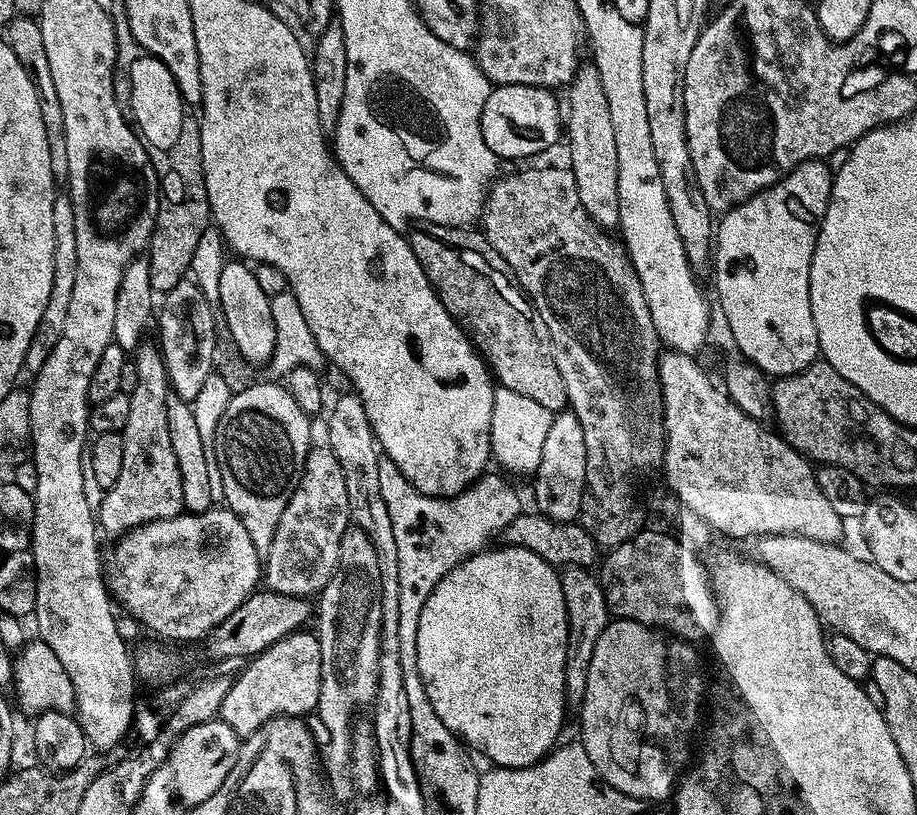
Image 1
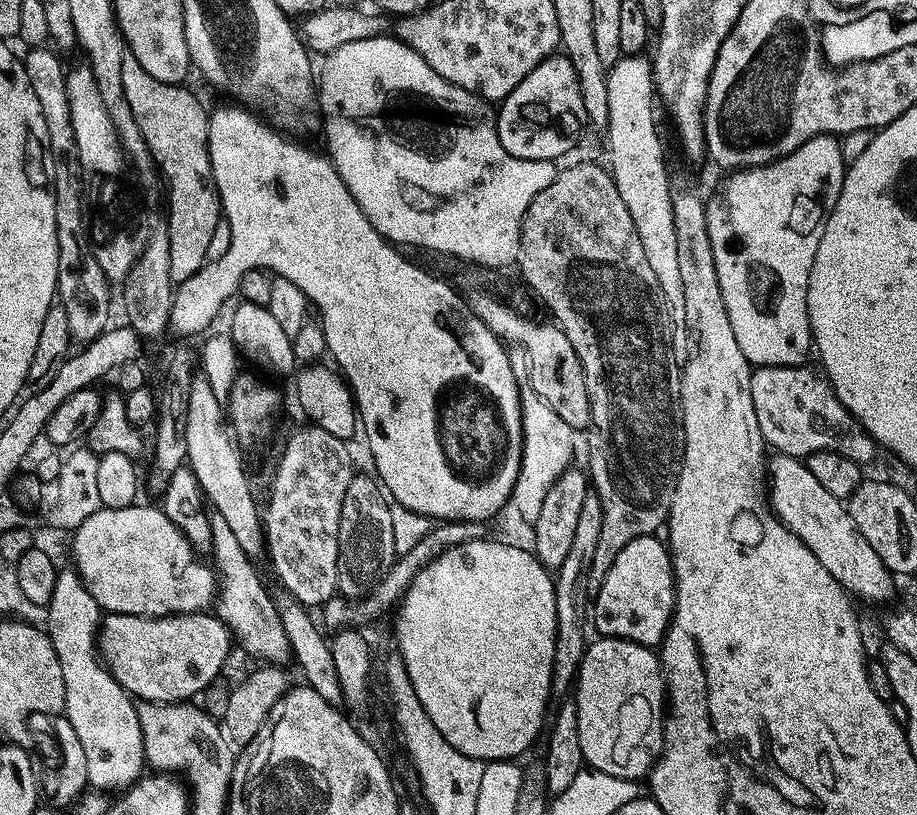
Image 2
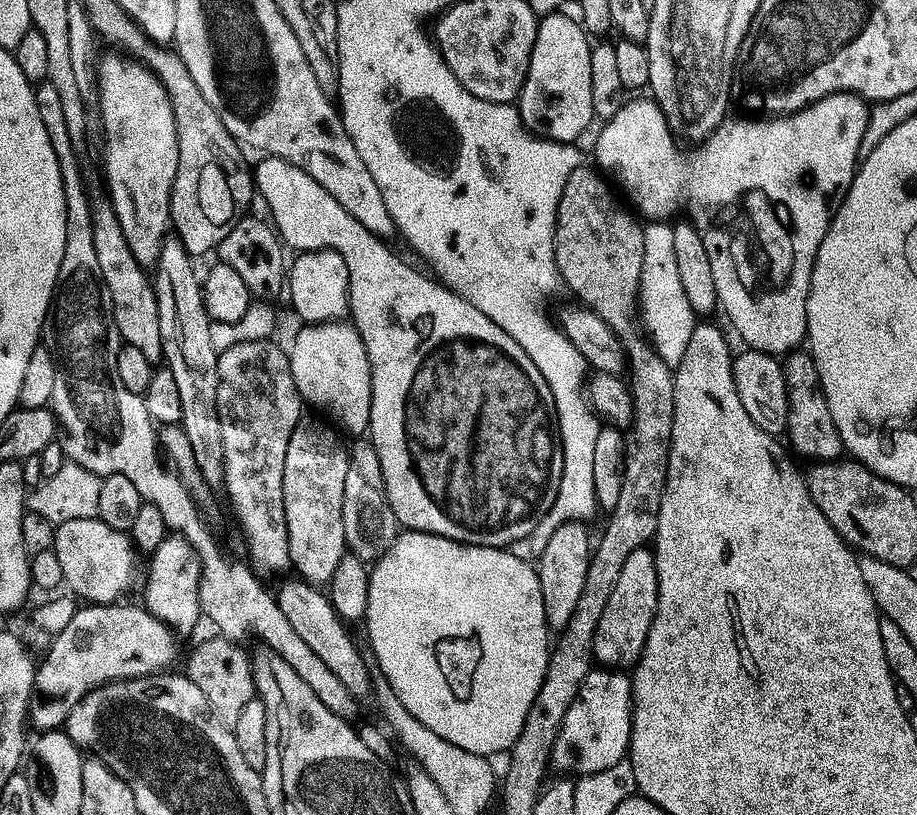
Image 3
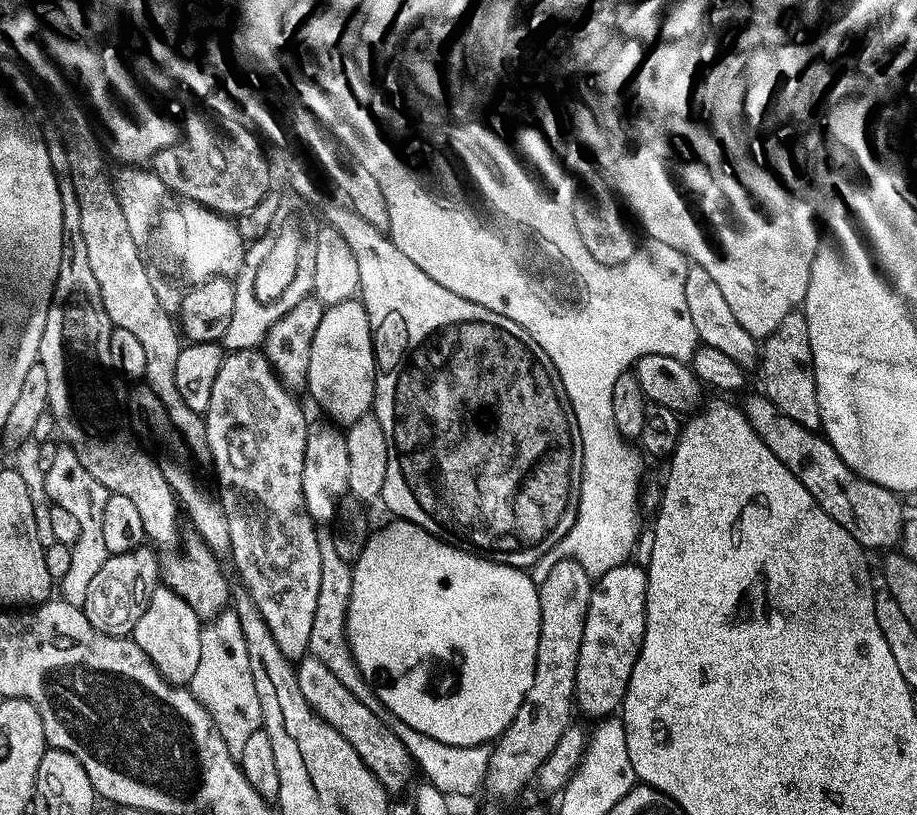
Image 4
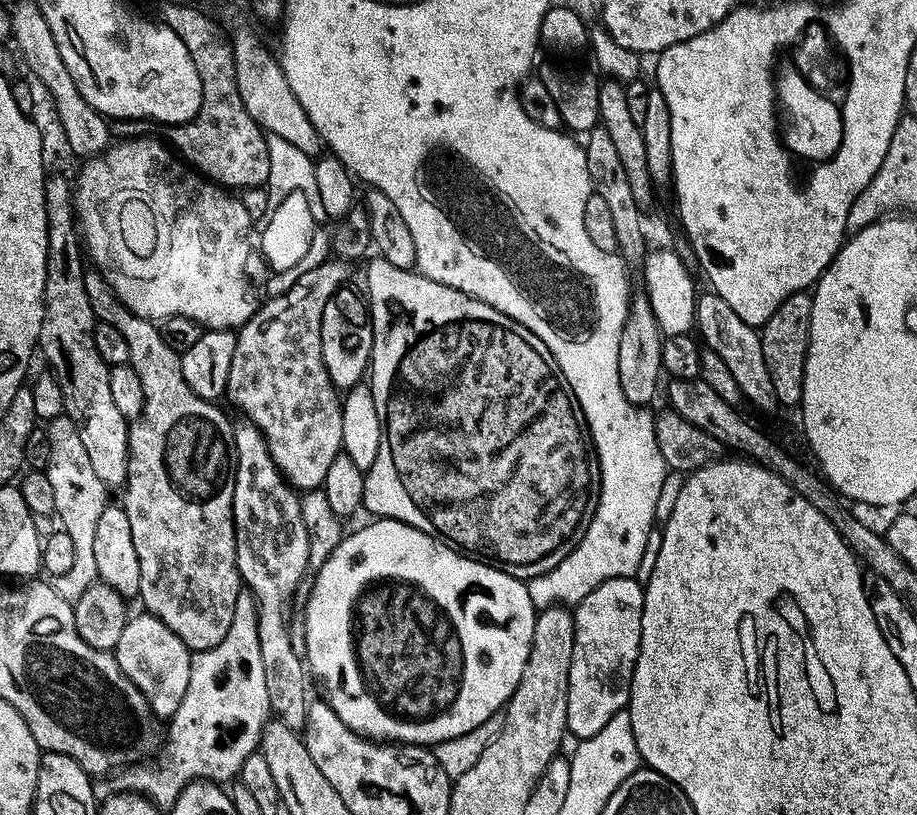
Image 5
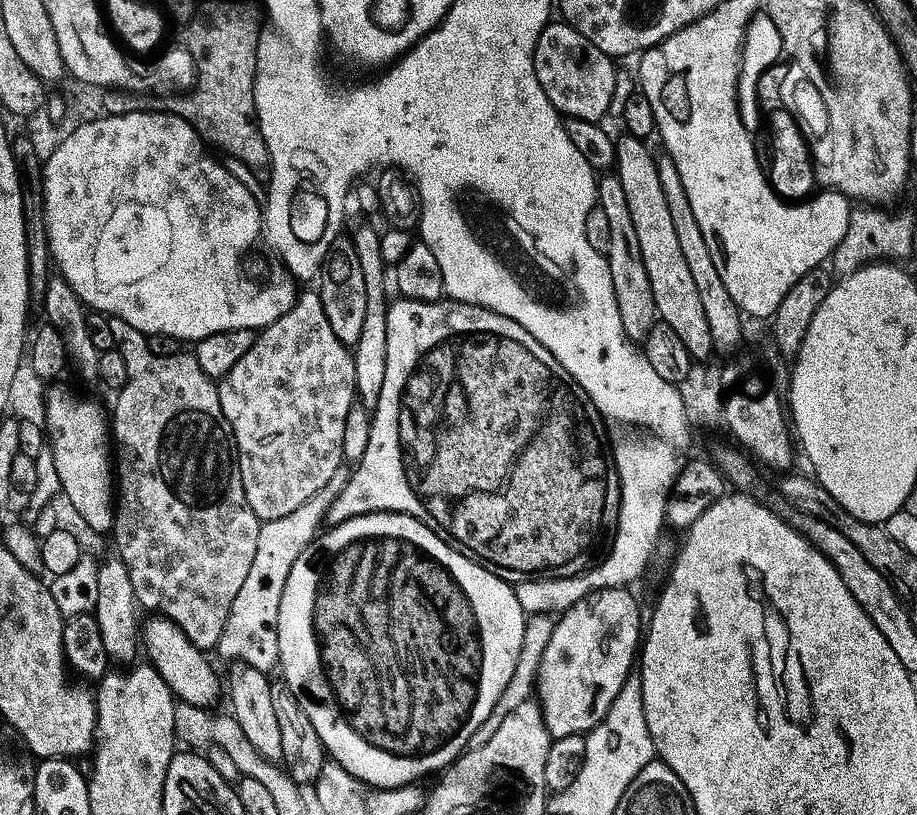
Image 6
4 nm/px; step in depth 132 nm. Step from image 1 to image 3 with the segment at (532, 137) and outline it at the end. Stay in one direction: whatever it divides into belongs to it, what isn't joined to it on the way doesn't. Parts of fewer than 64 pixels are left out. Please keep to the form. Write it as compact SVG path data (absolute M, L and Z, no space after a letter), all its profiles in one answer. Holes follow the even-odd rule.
M548 14L541 19L540 29L538 30L538 42L534 46L534 54L530 58L530 70L528 77L524 83L524 91L520 93L518 101L518 111L520 113L520 122L532 133L533 136L539 136L542 140L550 140L553 144L569 144L575 145L575 140L580 140L592 128L592 123L597 123L598 117L594 110L594 82L590 78L590 58L592 57L593 45L588 44L590 36L587 31L579 23L576 24L570 17L564 16L565 14Z

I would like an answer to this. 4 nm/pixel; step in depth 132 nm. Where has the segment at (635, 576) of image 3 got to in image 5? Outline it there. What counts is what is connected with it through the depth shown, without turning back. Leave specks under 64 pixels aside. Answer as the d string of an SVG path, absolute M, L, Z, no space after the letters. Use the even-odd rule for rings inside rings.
M618 578L598 586L590 598L575 609L576 645L574 662L570 666L570 698L568 699L568 731L577 741L594 738L619 712L632 702L634 670L638 666L638 654L642 650L642 614L644 613L645 585L639 579Z

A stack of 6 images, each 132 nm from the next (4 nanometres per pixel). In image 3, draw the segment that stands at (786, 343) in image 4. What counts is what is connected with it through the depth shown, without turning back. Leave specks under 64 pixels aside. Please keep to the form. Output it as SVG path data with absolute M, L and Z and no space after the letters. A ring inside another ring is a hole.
M797 350L783 361L784 373L788 379L788 397L790 414L786 439L792 443L791 451L805 456L808 462L836 462L845 455L844 443L838 434L834 414L830 414L828 400L820 387L820 375L816 369L816 360L804 350Z

